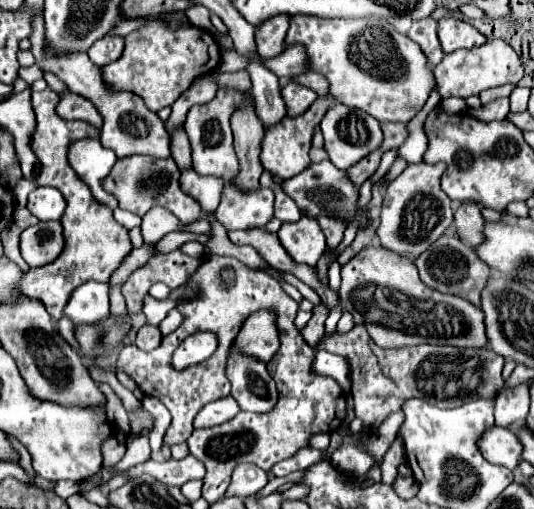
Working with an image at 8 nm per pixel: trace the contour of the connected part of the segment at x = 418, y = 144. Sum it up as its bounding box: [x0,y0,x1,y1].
[397,84,441,164]

